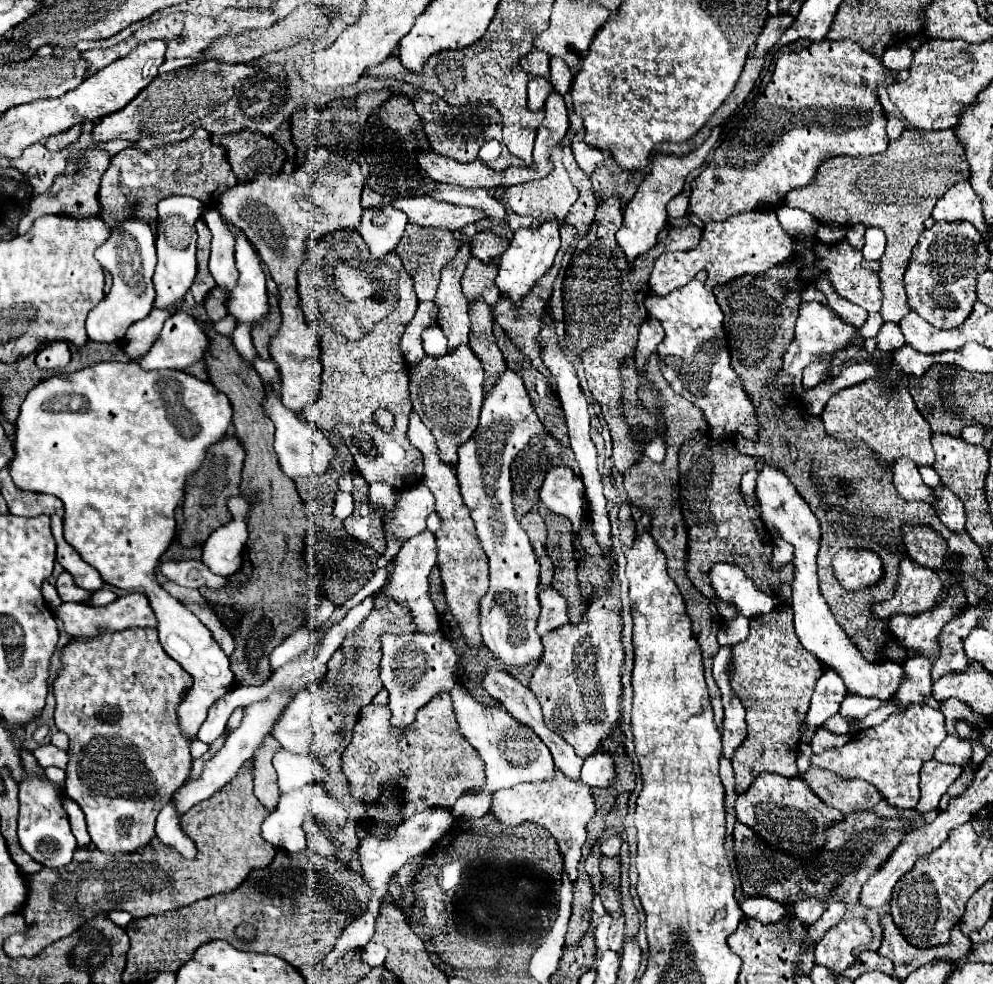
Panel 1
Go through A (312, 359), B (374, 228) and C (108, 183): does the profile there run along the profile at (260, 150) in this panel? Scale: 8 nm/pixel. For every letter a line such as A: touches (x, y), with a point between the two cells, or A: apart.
A: touches (257, 177)
B: apart
C: touches (226, 156)

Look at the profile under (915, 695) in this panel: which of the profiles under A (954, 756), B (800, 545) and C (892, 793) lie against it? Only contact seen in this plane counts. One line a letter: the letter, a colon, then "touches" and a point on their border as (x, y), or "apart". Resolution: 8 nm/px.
A: apart
B: touches (902, 682)
C: touches (914, 703)

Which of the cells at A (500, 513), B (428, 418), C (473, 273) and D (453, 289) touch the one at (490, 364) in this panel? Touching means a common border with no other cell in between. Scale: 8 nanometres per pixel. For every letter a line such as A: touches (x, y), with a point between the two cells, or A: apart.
A: touches (496, 380)
B: touches (480, 363)
C: touches (482, 299)
D: touches (469, 321)

